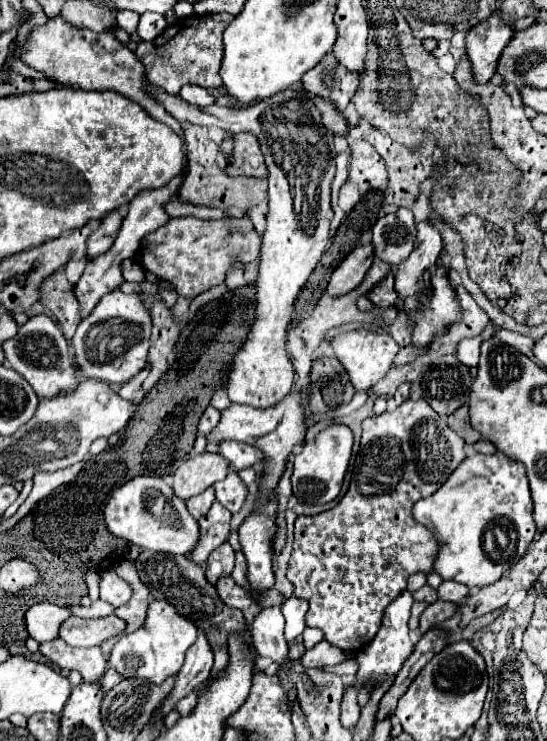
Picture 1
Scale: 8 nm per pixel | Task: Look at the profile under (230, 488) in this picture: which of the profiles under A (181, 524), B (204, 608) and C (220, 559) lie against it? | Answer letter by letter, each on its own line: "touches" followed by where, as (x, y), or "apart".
A: apart
B: apart
C: apart

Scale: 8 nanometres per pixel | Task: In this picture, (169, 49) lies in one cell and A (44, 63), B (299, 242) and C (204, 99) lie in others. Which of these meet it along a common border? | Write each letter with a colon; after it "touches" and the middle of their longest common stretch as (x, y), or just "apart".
A: touches (142, 64)
B: touches (162, 88)
C: touches (195, 85)

